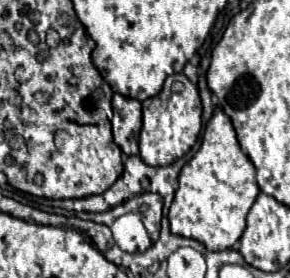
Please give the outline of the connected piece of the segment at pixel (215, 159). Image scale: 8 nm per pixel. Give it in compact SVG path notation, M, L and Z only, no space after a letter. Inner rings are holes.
M215 108L203 130L197 154L179 172L179 186L169 210L171 232L199 240L207 250L233 248L245 230L245 216L257 194L255 166L239 148L231 118L223 108Z

